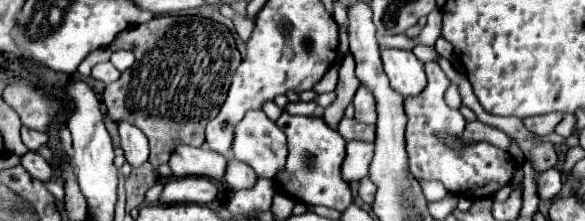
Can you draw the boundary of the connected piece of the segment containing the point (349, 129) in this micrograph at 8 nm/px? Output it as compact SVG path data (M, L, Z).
M344 117L337 128L346 142L351 140L361 140L373 142L375 140L376 125L366 125L355 119Z

